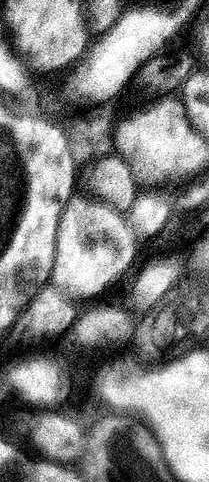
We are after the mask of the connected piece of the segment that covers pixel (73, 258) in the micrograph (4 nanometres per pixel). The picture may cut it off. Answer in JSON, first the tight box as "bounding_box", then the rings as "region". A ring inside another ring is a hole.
{"bounding_box":[51,196,142,299],"region":[[[85,196],[73,197],[64,207],[51,279],[59,292],[73,299],[81,299],[87,293],[102,293],[126,273],[131,274],[137,268],[136,256],[142,244],[133,222],[123,212],[96,196]]]}

